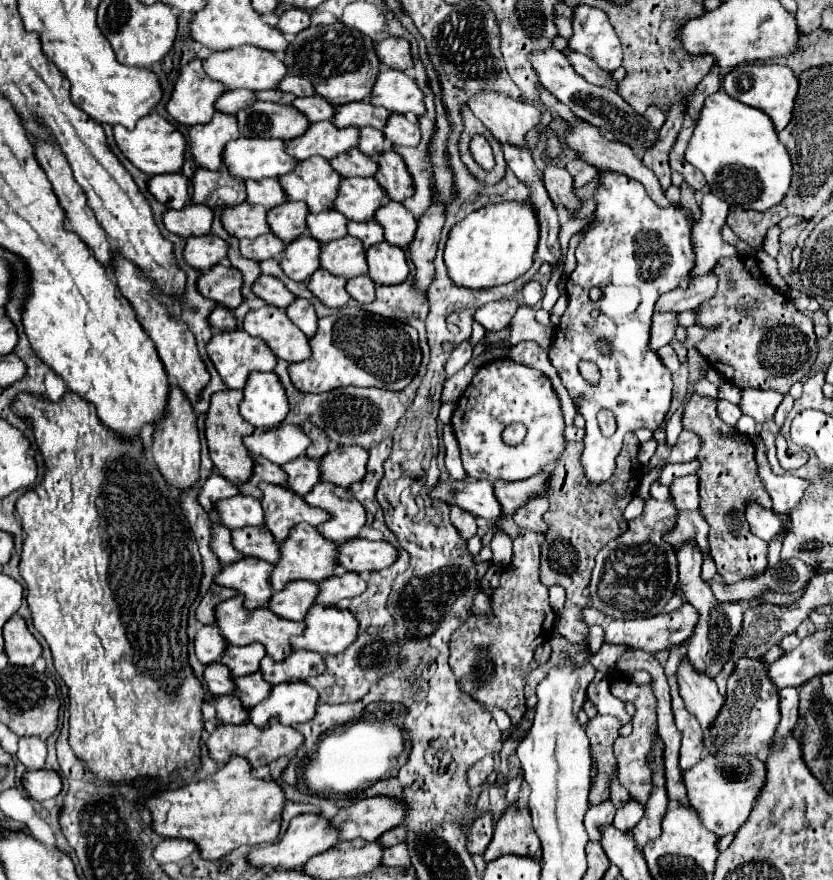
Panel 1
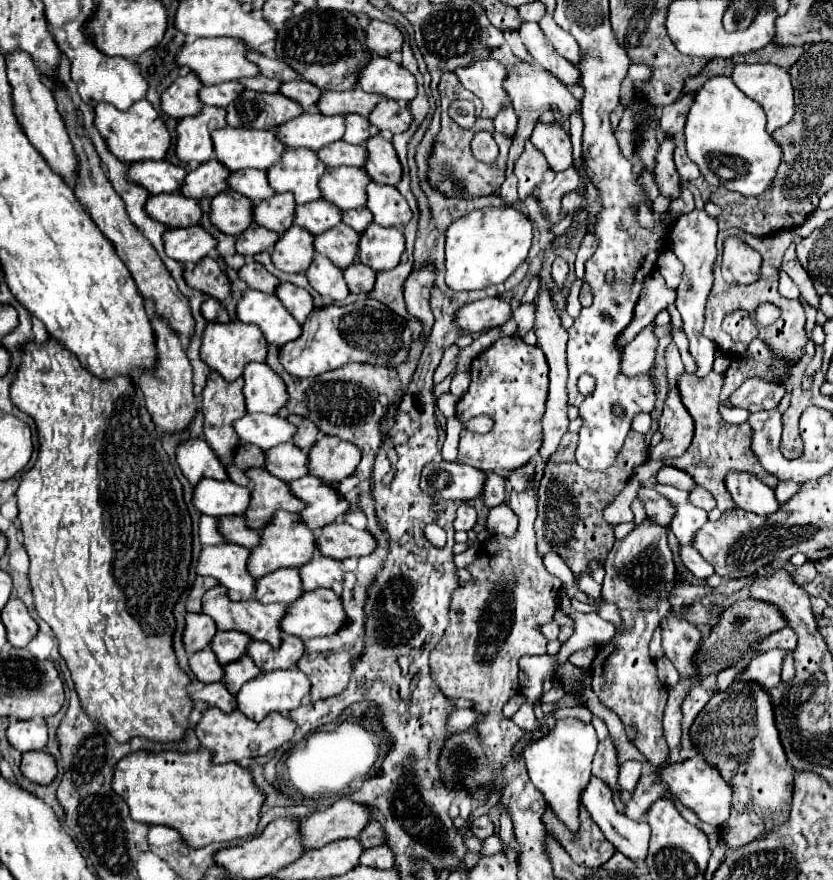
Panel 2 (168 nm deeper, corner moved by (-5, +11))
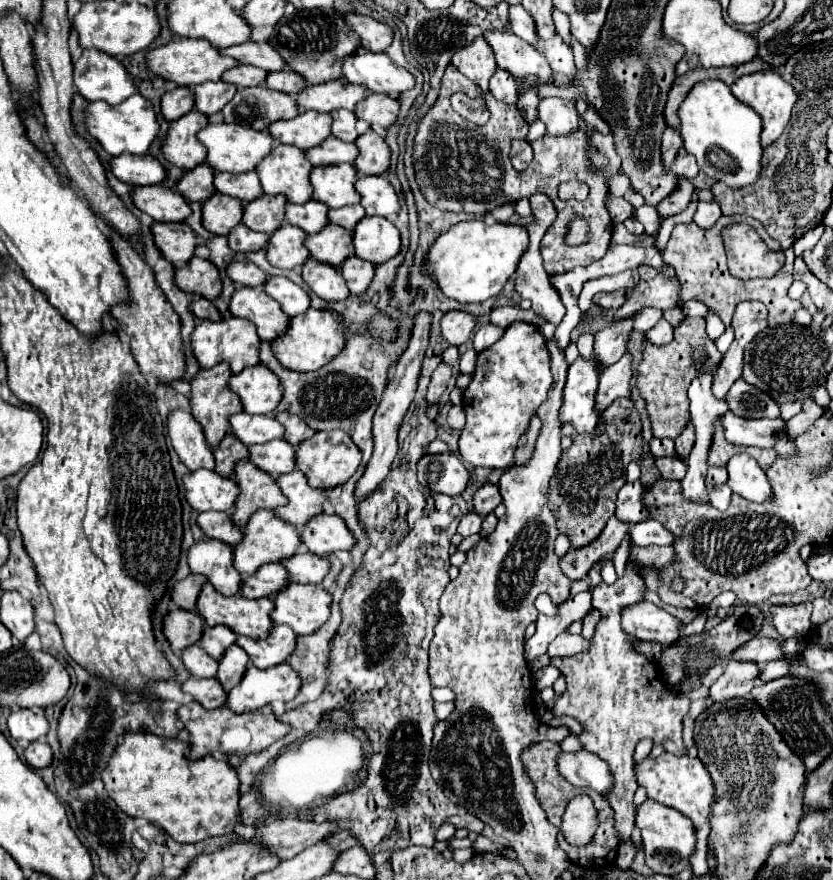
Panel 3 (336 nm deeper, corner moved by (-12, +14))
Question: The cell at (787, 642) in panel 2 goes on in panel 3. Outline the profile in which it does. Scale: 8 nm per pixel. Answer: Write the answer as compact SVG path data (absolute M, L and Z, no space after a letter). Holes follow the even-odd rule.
M755 636L751 642L747 642L741 650L733 654L733 660L751 660L757 664L781 660L781 658L783 658L781 642L773 638L765 638L765 636Z

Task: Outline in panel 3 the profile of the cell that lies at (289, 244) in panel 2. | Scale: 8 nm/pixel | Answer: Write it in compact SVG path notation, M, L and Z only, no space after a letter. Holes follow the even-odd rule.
M285 222L271 238L267 244L267 260L281 268L281 270L291 270L295 266L303 266L305 260L309 258L309 250L305 246L307 234L303 234L301 228L291 226Z

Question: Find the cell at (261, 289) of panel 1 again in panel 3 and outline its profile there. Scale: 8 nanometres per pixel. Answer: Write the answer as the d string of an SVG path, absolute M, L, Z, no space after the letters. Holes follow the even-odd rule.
M237 260L231 262L227 266L227 274L235 284L241 286L251 286L251 288L261 288L267 282L267 274L263 270L259 270L259 266L255 266L249 260Z

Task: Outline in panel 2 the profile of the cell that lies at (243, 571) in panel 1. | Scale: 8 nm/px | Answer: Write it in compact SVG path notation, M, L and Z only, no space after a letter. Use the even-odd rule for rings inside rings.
M232 543L202 547L196 563L196 575L208 575L216 579L218 585L226 587L228 599L240 597L232 601L250 601L250 597L254 597L256 581L246 569L248 555L248 549Z

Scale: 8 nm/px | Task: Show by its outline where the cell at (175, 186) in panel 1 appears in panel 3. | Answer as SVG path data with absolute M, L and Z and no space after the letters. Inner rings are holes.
M121 154L119 158L113 158L113 172L117 174L119 180L135 188L161 184L167 178L165 166L151 154L145 154L145 156Z

